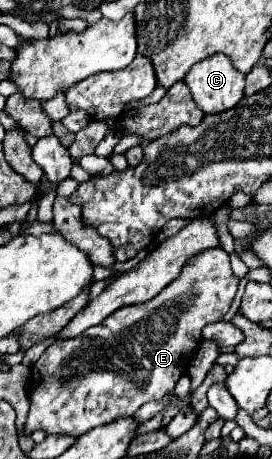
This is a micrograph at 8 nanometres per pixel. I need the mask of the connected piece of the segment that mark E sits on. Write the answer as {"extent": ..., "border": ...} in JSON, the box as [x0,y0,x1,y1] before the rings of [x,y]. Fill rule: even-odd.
{"extent":[22,247,238,437],"border":[[[222,247],[206,249],[204,253],[200,253],[200,257],[188,261],[188,265],[182,269],[182,275],[168,287],[164,287],[162,293],[158,293],[150,301],[122,307],[114,311],[110,317],[106,317],[100,325],[94,325],[92,329],[86,329],[76,337],[56,341],[54,345],[50,345],[42,353],[42,357],[30,367],[30,411],[22,433],[32,435],[34,431],[42,429],[48,435],[62,433],[80,437],[82,433],[94,427],[108,425],[124,417],[132,417],[148,401],[168,399],[166,407],[180,403],[180,397],[176,397],[172,391],[178,379],[188,371],[190,355],[202,341],[202,327],[224,319],[232,305],[236,289],[238,279],[234,277],[230,267],[230,253]]]}

